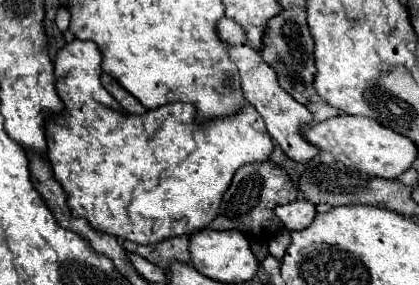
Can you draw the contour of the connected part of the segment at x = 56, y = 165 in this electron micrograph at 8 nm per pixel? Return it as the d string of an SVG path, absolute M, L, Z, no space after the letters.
M73 40L65 44L55 58L55 78L65 112L63 116L55 116L51 128L47 128L47 158L53 174L69 196L67 204L73 216L85 216L93 228L117 238L137 244L155 244L205 228L205 224L217 216L219 202L235 172L243 164L267 162L273 152L271 136L255 112L255 106L249 102L233 114L203 122L197 120L197 106L187 102L167 102L143 116L113 110L121 106L101 86L101 54L95 42Z

